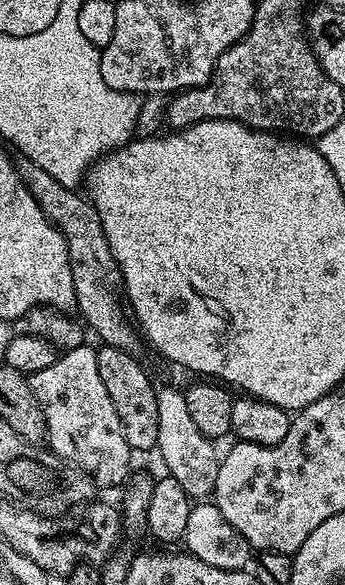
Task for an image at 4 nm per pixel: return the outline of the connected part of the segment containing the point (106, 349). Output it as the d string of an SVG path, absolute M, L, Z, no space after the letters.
M106 345L97 350L97 370L101 373L105 390L113 400L113 409L117 409L117 417L121 417L125 441L131 446L132 452L154 452L158 445L157 387L151 384L146 369L139 361L134 355Z

